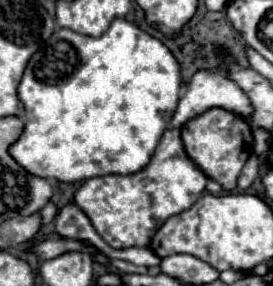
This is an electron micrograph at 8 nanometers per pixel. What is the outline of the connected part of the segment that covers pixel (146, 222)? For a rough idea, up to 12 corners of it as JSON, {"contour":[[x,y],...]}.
{"contour":[[168,127],[132,175],[88,179],[74,203],[114,249],[148,247],[208,177]]}

